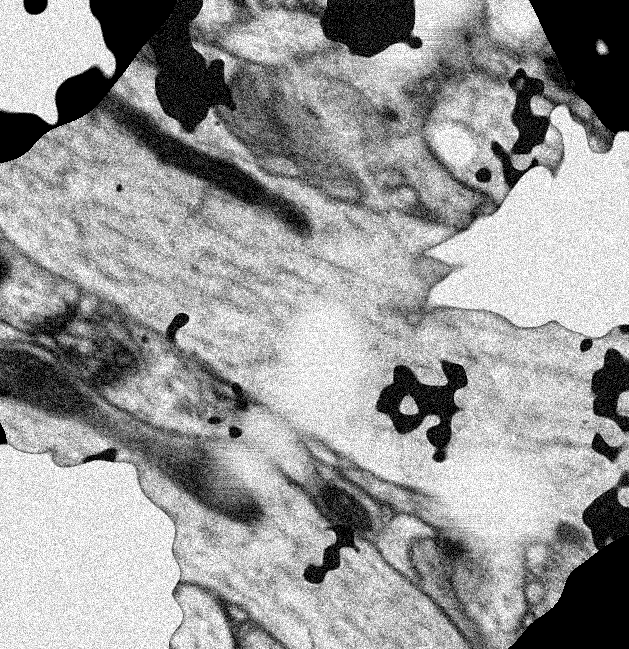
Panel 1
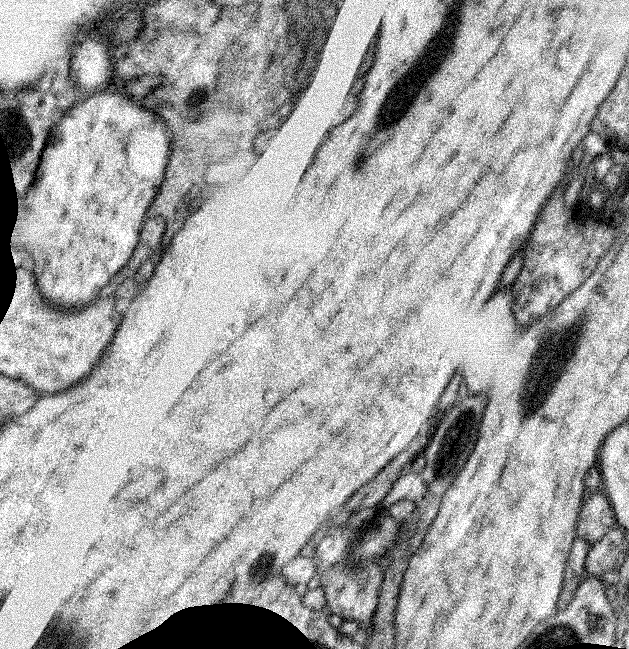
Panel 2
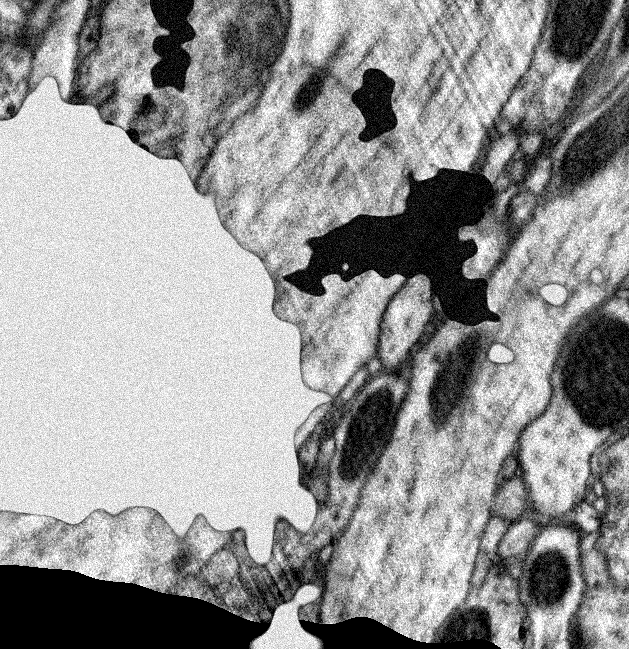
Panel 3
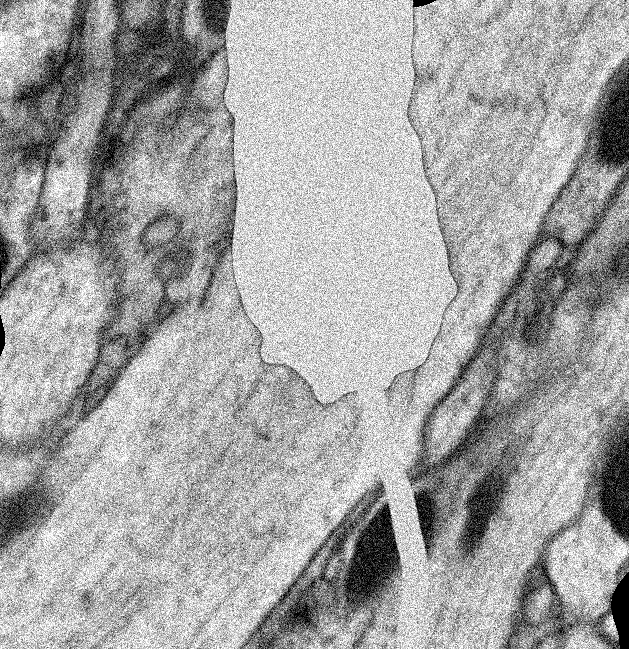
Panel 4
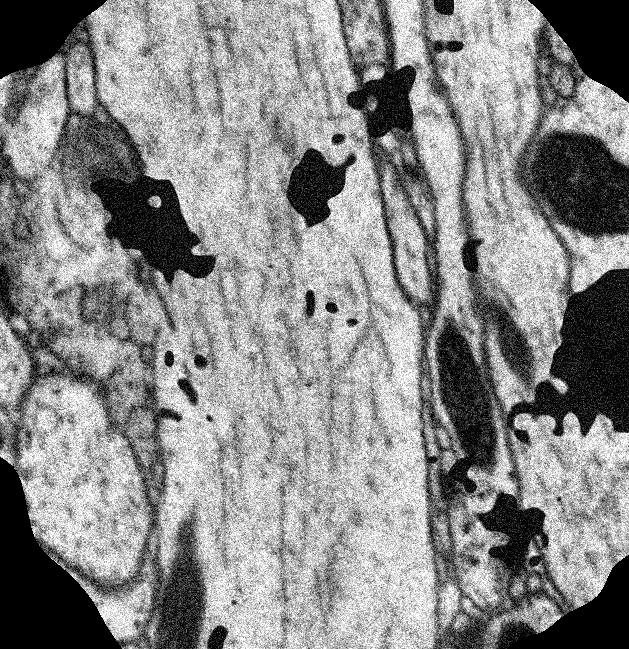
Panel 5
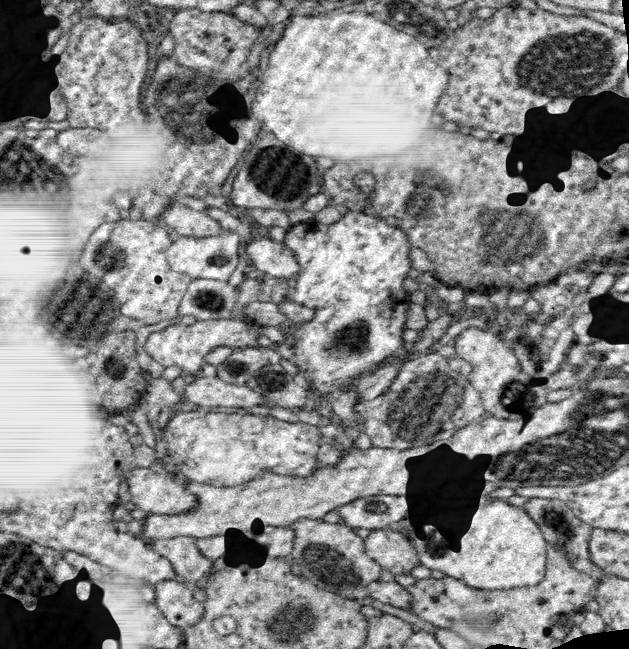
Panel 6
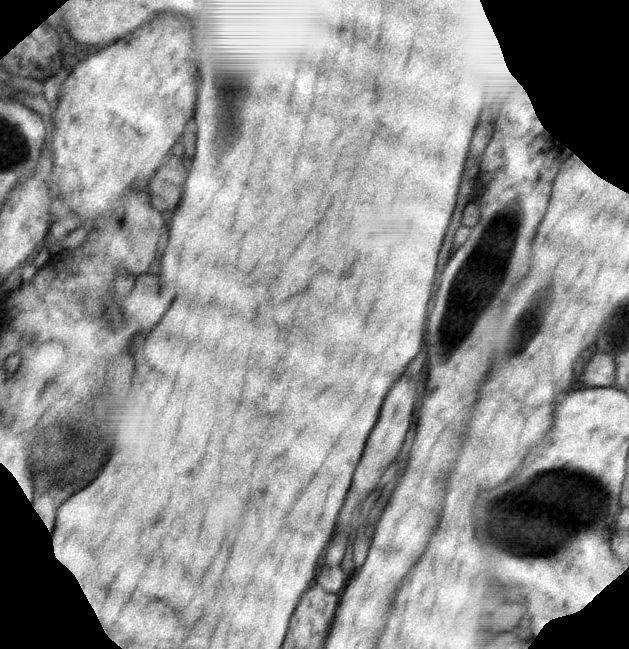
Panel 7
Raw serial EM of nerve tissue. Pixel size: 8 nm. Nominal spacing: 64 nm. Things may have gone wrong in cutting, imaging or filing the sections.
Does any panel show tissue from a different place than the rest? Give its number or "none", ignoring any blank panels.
6

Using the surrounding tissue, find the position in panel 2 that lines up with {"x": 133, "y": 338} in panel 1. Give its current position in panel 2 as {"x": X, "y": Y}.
{"x": 565, "y": 194}

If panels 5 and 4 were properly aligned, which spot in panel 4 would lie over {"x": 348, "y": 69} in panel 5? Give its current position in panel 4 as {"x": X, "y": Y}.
{"x": 536, "y": 227}

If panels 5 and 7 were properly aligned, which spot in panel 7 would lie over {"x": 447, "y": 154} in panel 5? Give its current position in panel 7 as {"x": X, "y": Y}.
{"x": 414, "y": 517}

